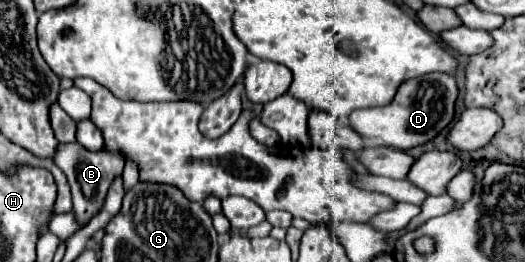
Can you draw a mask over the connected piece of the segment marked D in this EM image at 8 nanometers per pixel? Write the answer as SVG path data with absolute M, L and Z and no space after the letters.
M430 72L418 78L402 82L396 96L386 106L354 110L348 122L354 132L366 140L382 140L382 144L398 150L408 150L432 140L440 130L444 130L454 118L454 102L458 96L456 80L452 74Z

